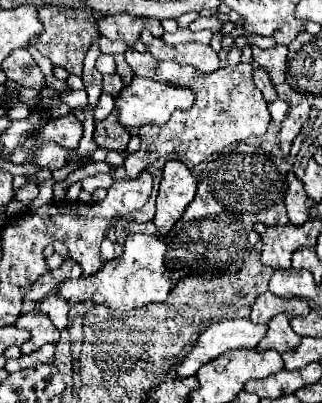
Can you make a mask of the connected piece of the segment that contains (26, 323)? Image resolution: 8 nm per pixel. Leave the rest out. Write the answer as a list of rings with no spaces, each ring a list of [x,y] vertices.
[[[28,312],[28,314],[22,314],[16,322],[18,328],[26,328],[32,332],[30,340],[24,342],[20,346],[22,354],[32,354],[36,352],[40,346],[48,344],[48,342],[58,342],[60,338],[60,332],[54,328],[54,324],[50,322],[50,318],[42,312]]]

